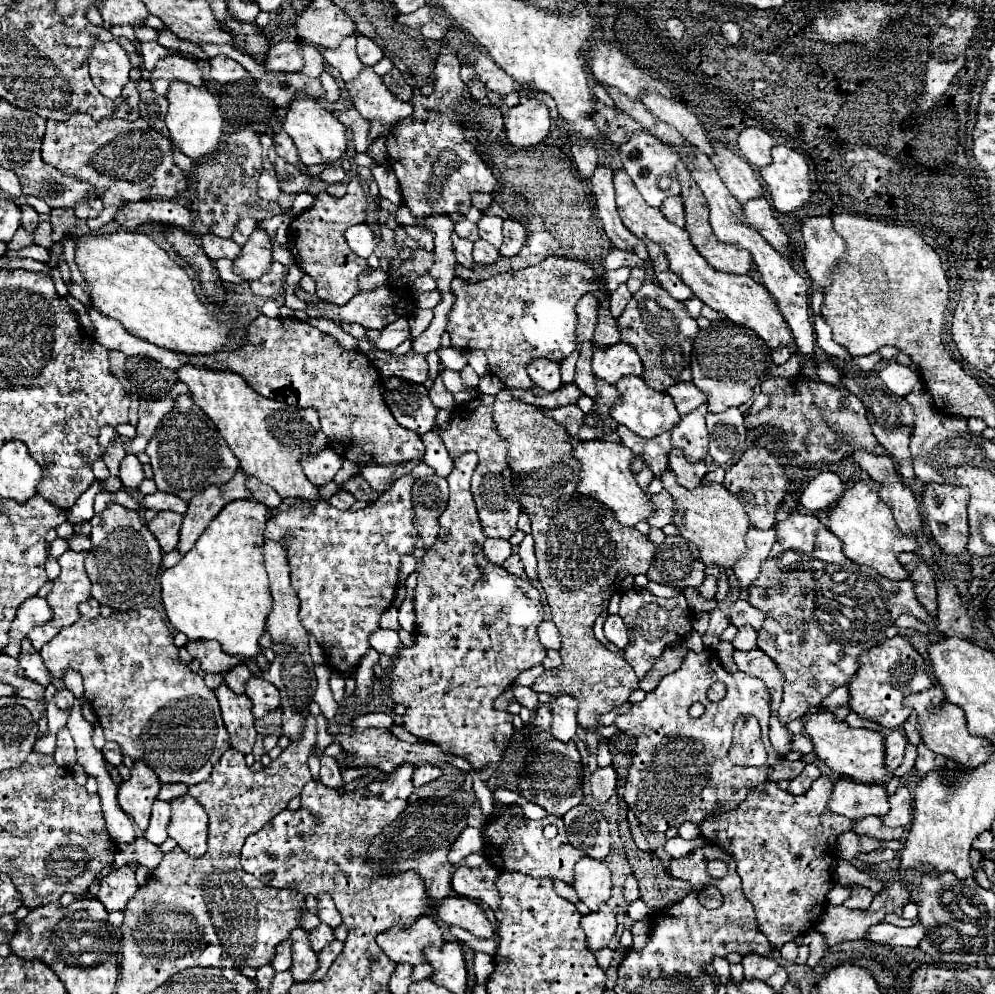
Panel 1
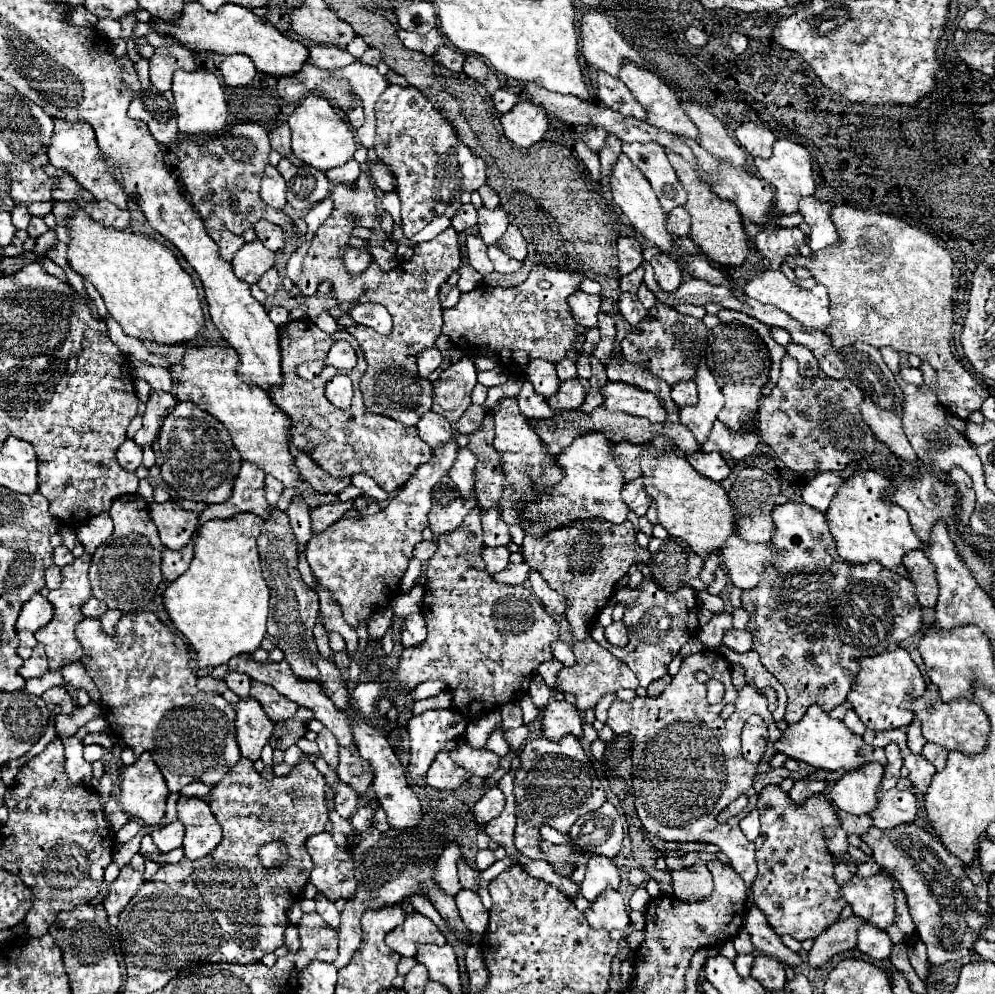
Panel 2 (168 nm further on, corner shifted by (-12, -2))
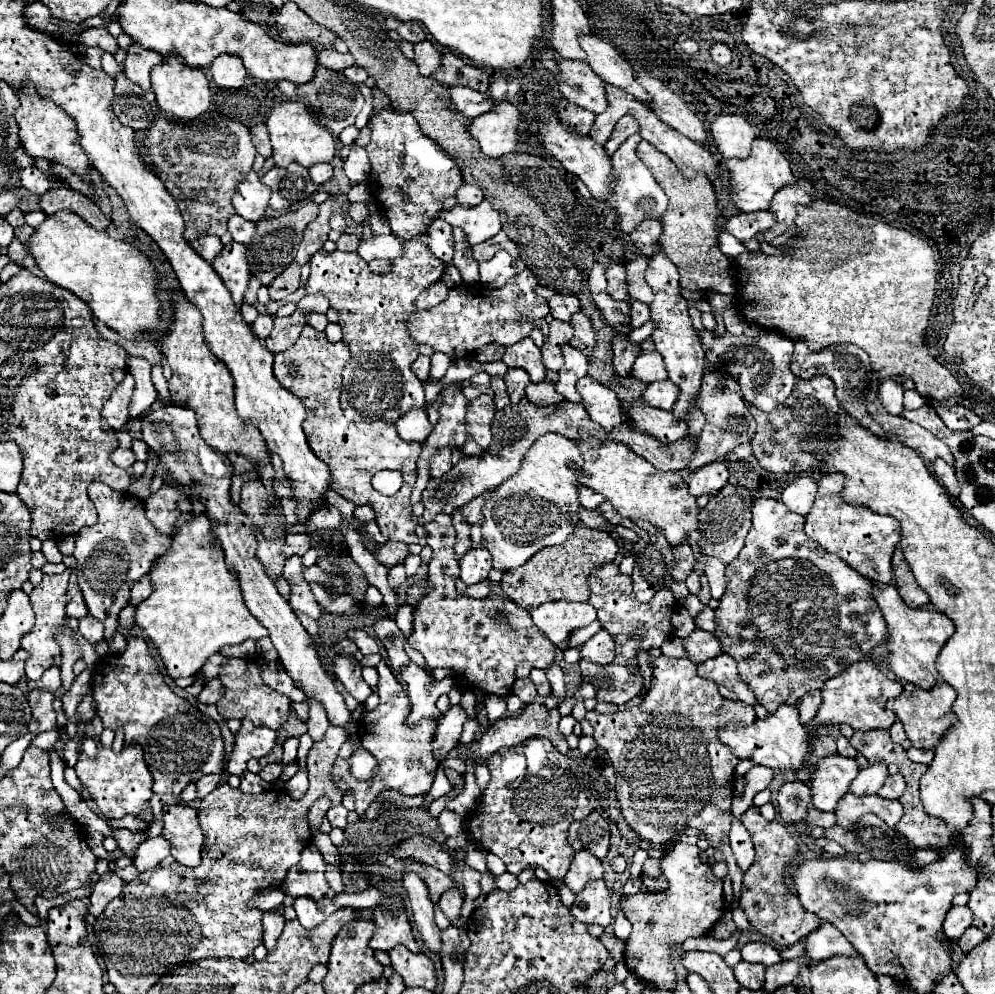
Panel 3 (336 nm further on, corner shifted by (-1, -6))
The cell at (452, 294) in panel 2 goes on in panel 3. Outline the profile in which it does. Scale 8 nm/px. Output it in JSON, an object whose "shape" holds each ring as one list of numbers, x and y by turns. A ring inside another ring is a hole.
{"shape":[[443,282,433,284,431,288,427,288,427,292,423,292,423,294,417,298,415,306,417,306,419,310,429,310,429,308,437,306,439,302,443,302,443,300,447,298,447,294,449,294,449,288,447,288]]}

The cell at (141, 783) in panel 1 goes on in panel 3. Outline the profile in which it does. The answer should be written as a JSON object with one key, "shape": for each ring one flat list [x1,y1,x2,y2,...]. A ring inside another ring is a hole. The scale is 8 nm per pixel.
{"shape":[[101,744,95,758,79,754,79,762,75,764,75,772,79,780,89,788,91,798,97,802,99,810,107,818,123,818,125,814,139,816,143,820,153,820,153,812,149,806,149,800,153,796,153,778,147,770,147,764,143,760,143,752,139,746,127,746,121,750,121,754,115,754,111,748,103,748]]}

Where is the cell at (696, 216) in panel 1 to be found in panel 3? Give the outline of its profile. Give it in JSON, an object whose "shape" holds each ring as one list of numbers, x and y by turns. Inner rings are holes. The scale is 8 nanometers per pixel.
{"shape":[[645,140,637,148,639,158,651,168,655,180,665,190,669,198,669,208,665,210,663,222,663,236,661,236,661,250,669,256,669,260,679,268,681,274,681,288,691,292,713,288,721,294,735,296,735,282,729,278,729,258,719,248,719,208,717,198,713,192,711,182,705,176,695,176,695,180,685,180,681,172,675,168,669,156,659,152,655,146,647,144]]}

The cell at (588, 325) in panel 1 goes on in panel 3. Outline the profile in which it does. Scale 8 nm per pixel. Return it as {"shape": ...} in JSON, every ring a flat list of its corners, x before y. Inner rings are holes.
{"shape":[[563,294,549,298,549,308,551,308,551,316,561,322,571,322,571,316,581,310,577,296,563,296]]}

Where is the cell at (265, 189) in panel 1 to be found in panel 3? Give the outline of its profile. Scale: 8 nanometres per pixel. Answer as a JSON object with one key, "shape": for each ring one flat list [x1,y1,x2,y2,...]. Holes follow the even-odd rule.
{"shape":[[255,170,247,174,247,178,237,186,237,192,233,196,233,206,239,216,245,220,257,222,265,216,265,210,269,206,271,188,267,188]]}

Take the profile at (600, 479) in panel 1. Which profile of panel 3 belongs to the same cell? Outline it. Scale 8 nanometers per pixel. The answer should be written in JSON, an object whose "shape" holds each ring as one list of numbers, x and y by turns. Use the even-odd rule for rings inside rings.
{"shape":[[547,434,541,436,527,452,519,474,499,484,483,506,485,522,481,524,485,548,493,556,493,568,505,572,519,568,545,546,563,544,579,522,579,474,583,454,575,440]]}

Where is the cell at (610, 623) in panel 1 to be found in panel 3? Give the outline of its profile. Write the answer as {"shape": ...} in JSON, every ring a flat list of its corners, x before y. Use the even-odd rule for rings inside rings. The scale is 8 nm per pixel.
{"shape":[[599,630,591,640,581,648,581,658,589,658,597,664,609,664,615,656,615,642,607,630]]}

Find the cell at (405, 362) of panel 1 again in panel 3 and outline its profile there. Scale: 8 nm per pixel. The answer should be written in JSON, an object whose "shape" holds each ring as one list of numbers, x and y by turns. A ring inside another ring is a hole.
{"shape":[[419,356,419,358,413,362,413,366,411,366,411,370,415,372,415,376,417,376,421,382,425,382,425,380,429,378,429,368,431,368,431,358,429,358,429,356]]}

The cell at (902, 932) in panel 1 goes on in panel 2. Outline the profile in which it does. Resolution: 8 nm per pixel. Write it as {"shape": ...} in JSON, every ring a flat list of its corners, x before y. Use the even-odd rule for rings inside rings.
{"shape":[[862,924,858,926,856,950,860,950,862,954,868,954,874,960,884,960,892,952,892,940,888,932,882,932,872,924]]}

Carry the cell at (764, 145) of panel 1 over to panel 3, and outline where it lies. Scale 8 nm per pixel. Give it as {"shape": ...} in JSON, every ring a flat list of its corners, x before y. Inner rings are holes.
{"shape":[[737,114,717,116,711,124,711,136,725,158,747,158,755,140,755,132,747,120]]}

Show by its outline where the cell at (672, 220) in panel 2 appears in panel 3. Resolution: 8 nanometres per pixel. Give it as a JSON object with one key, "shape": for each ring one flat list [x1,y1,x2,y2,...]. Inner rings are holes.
{"shape":[[647,220,643,224,639,224,633,232,631,232,631,240,635,242,635,246,645,254,651,256,655,254,655,250,659,248,659,236,663,234,663,226,661,220]]}

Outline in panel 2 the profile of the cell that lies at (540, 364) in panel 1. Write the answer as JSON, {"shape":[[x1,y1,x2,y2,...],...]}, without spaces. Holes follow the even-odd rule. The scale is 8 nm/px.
{"shape":[[532,360,530,368,526,368,526,376,524,376,532,386,536,394,542,396,552,396,558,390,558,376,556,376,556,368,552,362,548,360]]}

